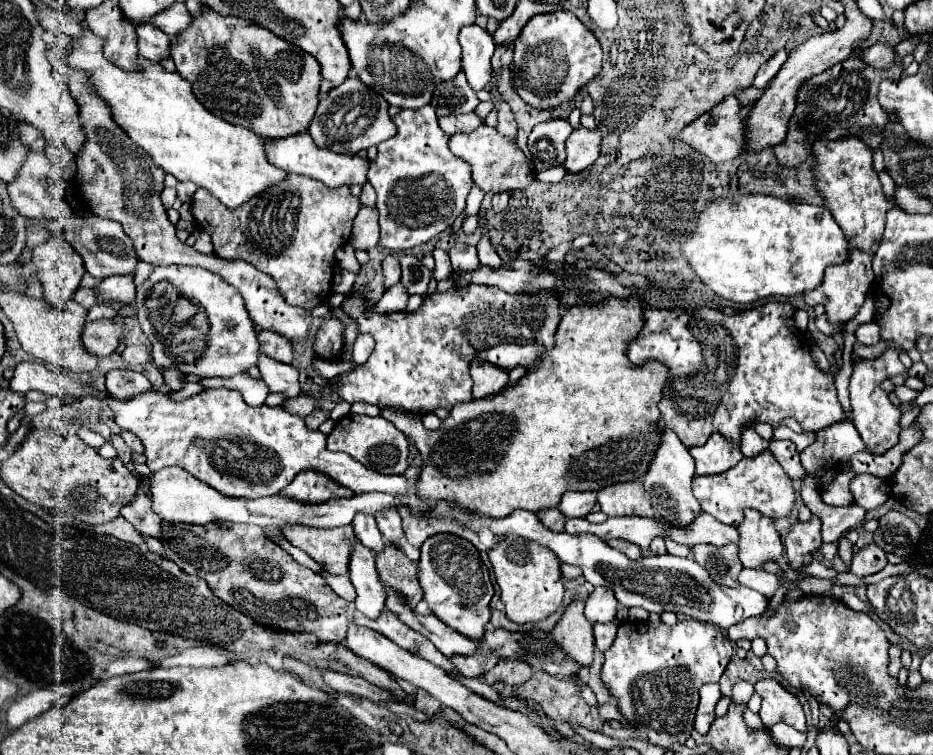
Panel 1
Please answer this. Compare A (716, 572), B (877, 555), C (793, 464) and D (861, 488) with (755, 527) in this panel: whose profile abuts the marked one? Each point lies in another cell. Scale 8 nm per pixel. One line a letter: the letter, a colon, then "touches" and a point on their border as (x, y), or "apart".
A: touches (739, 556)
B: apart
C: apart
D: apart

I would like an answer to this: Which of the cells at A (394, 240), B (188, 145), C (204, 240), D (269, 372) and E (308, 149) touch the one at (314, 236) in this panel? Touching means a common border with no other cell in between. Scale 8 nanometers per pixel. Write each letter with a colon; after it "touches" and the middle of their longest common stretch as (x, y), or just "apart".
A: apart
B: touches (246, 201)
C: touches (210, 236)
D: apart
E: touches (319, 180)

